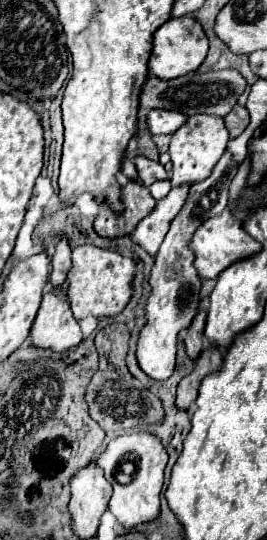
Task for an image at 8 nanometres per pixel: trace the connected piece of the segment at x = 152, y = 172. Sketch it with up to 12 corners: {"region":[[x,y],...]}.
{"region":[[134,156],[138,178],[144,186],[166,178],[160,162]]}

